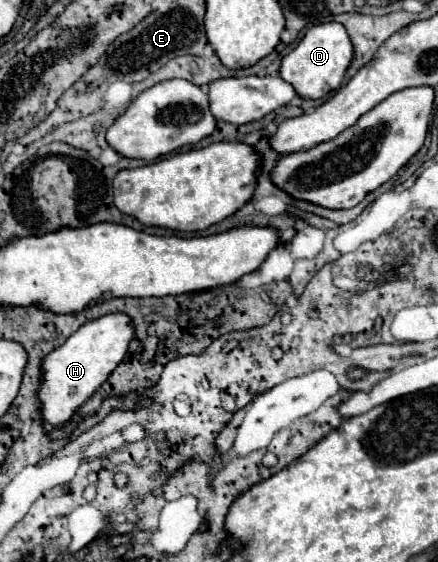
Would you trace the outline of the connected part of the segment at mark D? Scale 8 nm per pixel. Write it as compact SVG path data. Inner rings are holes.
M320 23L306 31L298 47L292 49L280 65L280 77L294 87L302 99L320 99L336 91L344 79L344 73L352 61L352 43L346 29L340 23Z

